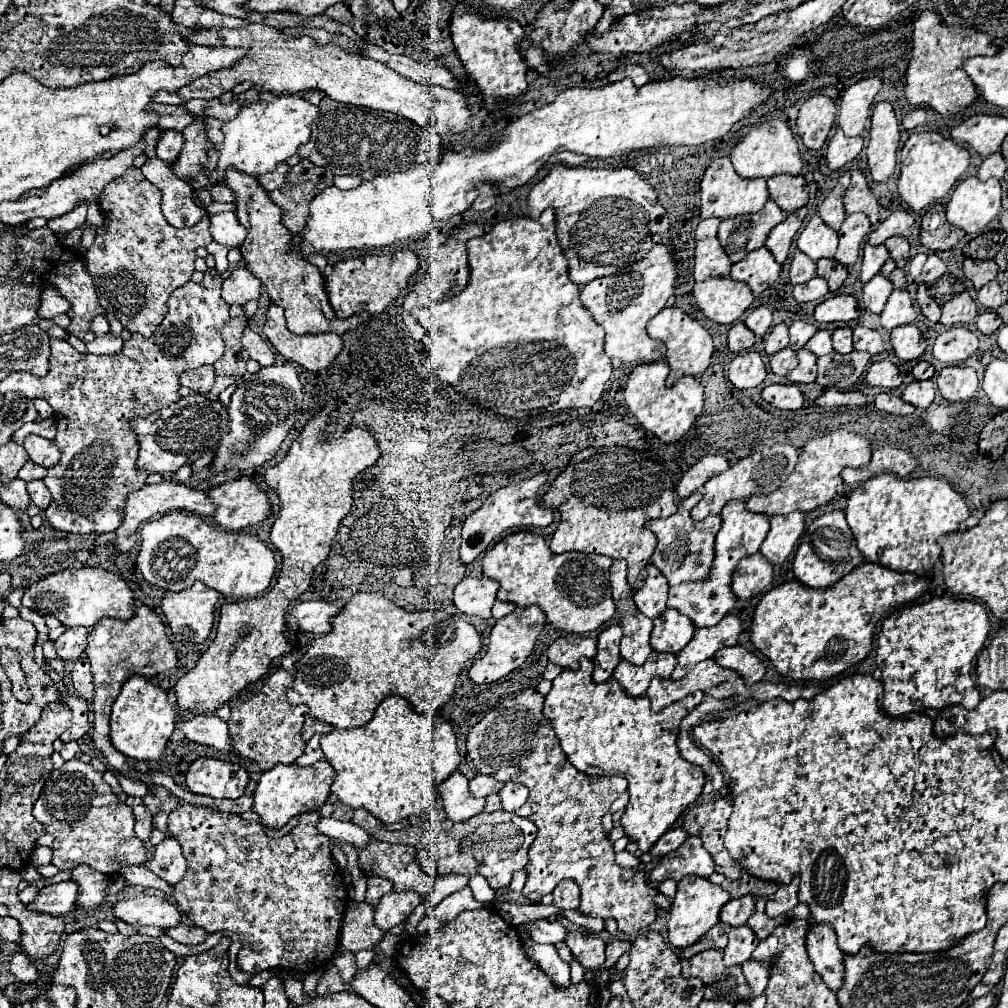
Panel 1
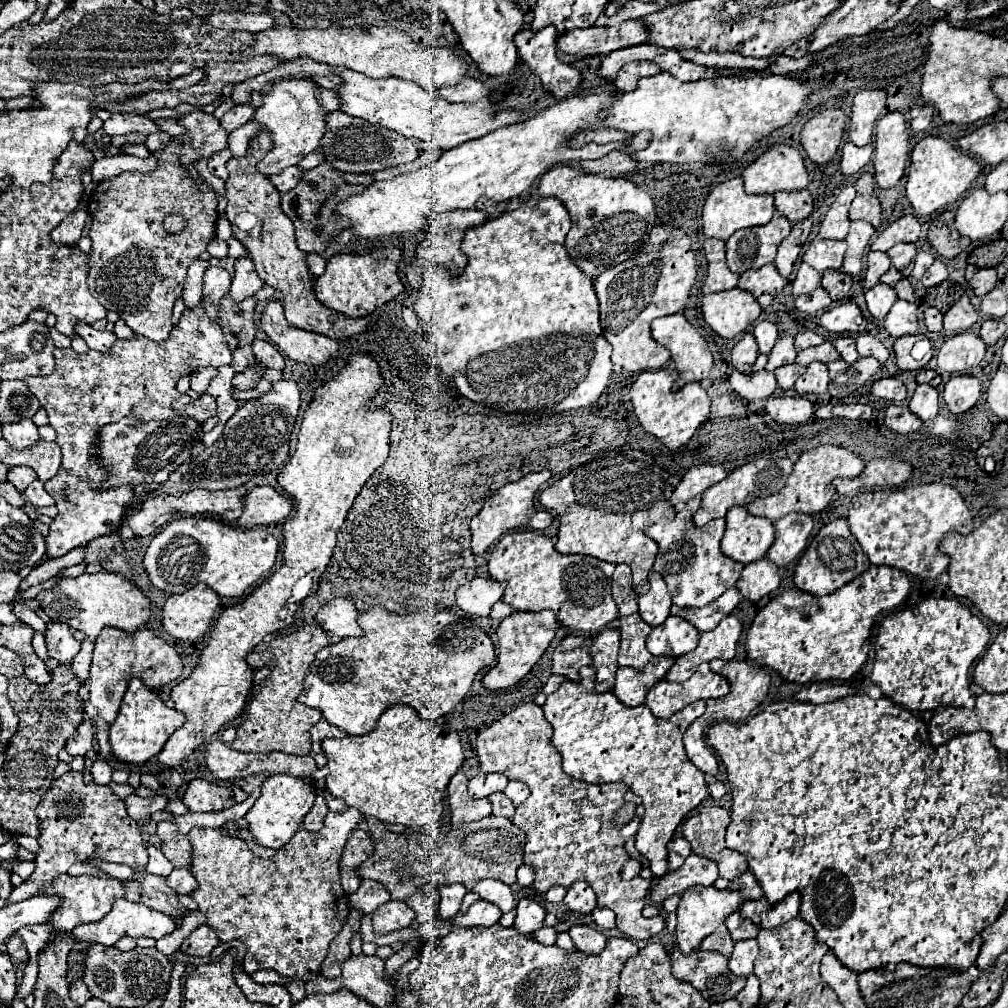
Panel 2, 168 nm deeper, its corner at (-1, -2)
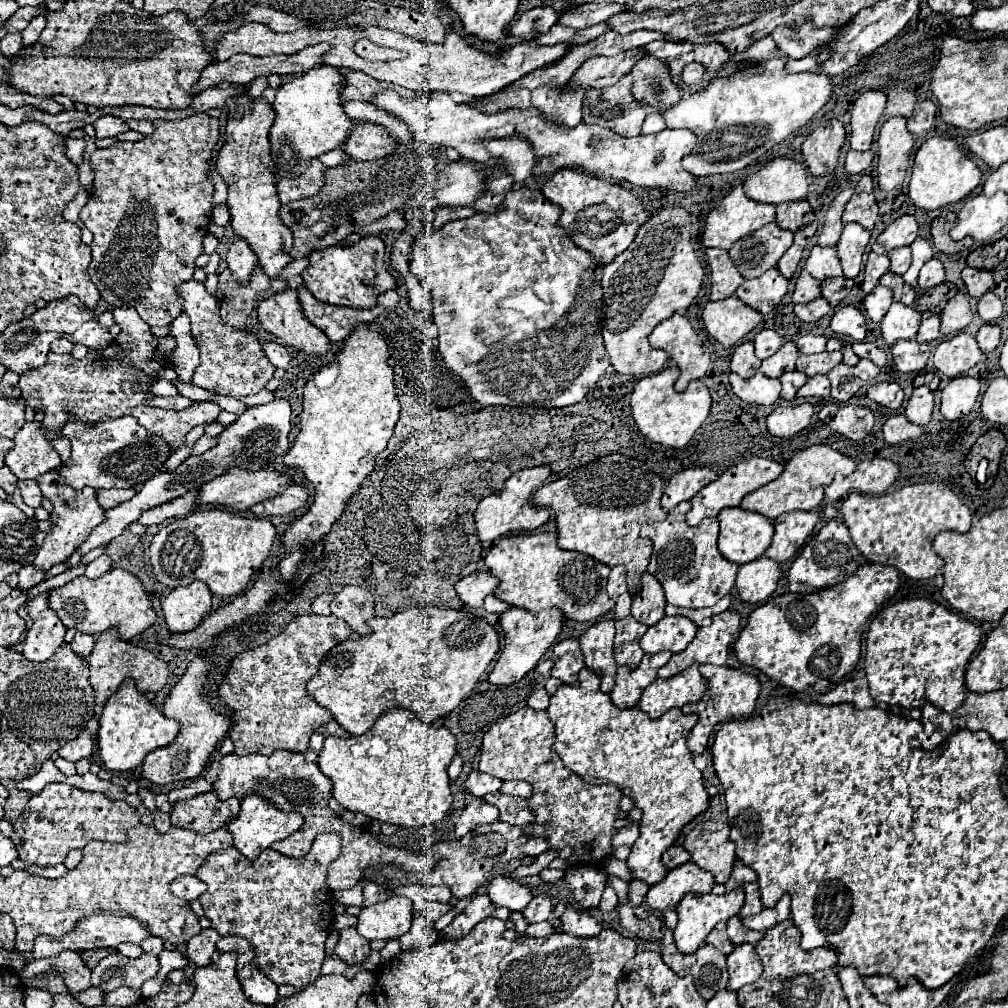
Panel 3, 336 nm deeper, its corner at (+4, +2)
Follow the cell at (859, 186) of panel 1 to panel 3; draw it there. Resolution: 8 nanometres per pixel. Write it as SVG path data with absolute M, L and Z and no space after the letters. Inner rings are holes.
M864 175L856 189L854 189L854 195L852 199L848 201L846 209L844 209L844 215L842 215L842 221L844 223L850 223L850 221L856 221L860 223L862 227L866 229L872 229L874 223L878 219L878 203L874 199L874 189L872 189L872 177L870 175Z

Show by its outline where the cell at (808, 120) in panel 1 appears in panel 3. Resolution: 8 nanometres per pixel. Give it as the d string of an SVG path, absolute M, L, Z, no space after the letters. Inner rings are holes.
M824 119L804 139L802 157L812 175L826 175L834 171L838 163L840 147L844 145L844 137L846 137L846 129L838 119Z

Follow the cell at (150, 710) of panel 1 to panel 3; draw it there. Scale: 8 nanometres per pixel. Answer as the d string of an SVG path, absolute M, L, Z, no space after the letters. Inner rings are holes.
M124 679L118 691L108 699L104 713L100 717L100 731L98 731L98 747L100 759L106 769L110 771L128 771L138 767L144 757L168 743L176 737L180 723L176 719L168 719L162 711L158 711L152 701L136 689L134 679Z

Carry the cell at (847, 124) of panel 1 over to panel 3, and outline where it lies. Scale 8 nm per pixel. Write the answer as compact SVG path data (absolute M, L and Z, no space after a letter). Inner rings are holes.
M882 91L862 93L852 107L850 119L850 147L856 151L868 151L874 139L876 123L886 105L886 95Z

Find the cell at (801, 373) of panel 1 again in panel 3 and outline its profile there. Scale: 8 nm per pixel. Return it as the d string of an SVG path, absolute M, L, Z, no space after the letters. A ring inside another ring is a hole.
M810 375L806 383L798 389L798 397L818 397L824 399L830 395L830 379L828 375Z

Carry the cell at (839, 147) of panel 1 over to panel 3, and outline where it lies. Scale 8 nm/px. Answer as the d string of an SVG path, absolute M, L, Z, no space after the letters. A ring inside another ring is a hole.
M848 151L846 153L846 161L844 161L844 169L848 171L848 173L852 173L852 175L856 175L856 173L864 173L866 169L870 169L870 165L872 165L872 157L874 157L874 153L872 151L862 151L862 153L858 153L858 151Z

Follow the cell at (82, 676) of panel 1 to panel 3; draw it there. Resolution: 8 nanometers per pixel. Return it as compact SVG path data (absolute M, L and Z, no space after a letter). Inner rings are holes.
M76 633L76 637L72 639L70 647L72 647L72 651L74 651L76 655L80 655L80 657L86 659L86 657L90 655L92 647L94 647L94 635L88 635L88 633Z

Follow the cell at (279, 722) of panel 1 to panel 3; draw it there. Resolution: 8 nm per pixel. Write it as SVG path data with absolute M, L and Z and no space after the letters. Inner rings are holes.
M302 615L302 617L292 619L292 623L288 623L286 629L272 641L268 641L256 649L250 649L246 653L240 653L232 659L228 675L226 675L224 683L220 685L220 697L224 701L222 711L226 711L232 719L228 737L232 739L232 743L236 747L234 749L236 755L248 755L248 753L272 755L278 749L304 753L308 749L308 741L310 741L310 735L314 733L314 729L332 721L332 715L324 707L320 707L314 699L310 699L310 695L306 693L306 683L318 671L322 655L326 655L332 647L336 647L350 635L352 635L352 629L334 615L328 615L328 617Z

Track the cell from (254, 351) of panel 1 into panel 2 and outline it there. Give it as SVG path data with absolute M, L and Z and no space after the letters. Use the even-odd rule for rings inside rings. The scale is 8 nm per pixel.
M255 339L253 341L253 353L259 361L263 361L269 369L277 369L277 365L285 365L285 359L283 355L279 353L279 349L267 341L259 341Z

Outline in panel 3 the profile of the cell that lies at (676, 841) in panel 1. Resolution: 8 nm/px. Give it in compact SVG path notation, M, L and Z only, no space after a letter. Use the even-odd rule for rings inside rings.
M672 845L670 849L664 851L662 861L664 861L666 869L674 869L674 867L678 867L680 863L688 863L688 861L690 861L690 855L688 855L688 851L686 851L682 845Z

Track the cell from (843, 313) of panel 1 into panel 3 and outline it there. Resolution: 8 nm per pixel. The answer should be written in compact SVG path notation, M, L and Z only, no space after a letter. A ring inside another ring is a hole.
M844 305L834 311L830 319L830 329L838 335L850 335L852 339L862 341L866 337L866 319L856 307Z

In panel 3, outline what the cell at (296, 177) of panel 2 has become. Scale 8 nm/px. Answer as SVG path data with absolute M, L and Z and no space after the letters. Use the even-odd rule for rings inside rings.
M312 159L310 167L302 175L292 177L292 179L278 179L280 201L288 203L288 201L294 201L294 199L310 197L316 191L320 191L320 187L324 185L324 179L322 179L324 169L326 167L318 159Z

